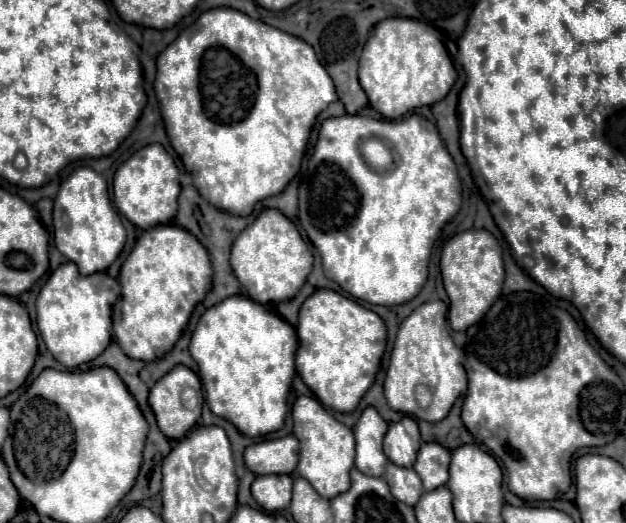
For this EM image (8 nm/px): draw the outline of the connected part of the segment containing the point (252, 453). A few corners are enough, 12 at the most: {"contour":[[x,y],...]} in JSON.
{"contour":[[295,436],[263,440],[245,450],[245,466],[291,474],[299,462]]}

